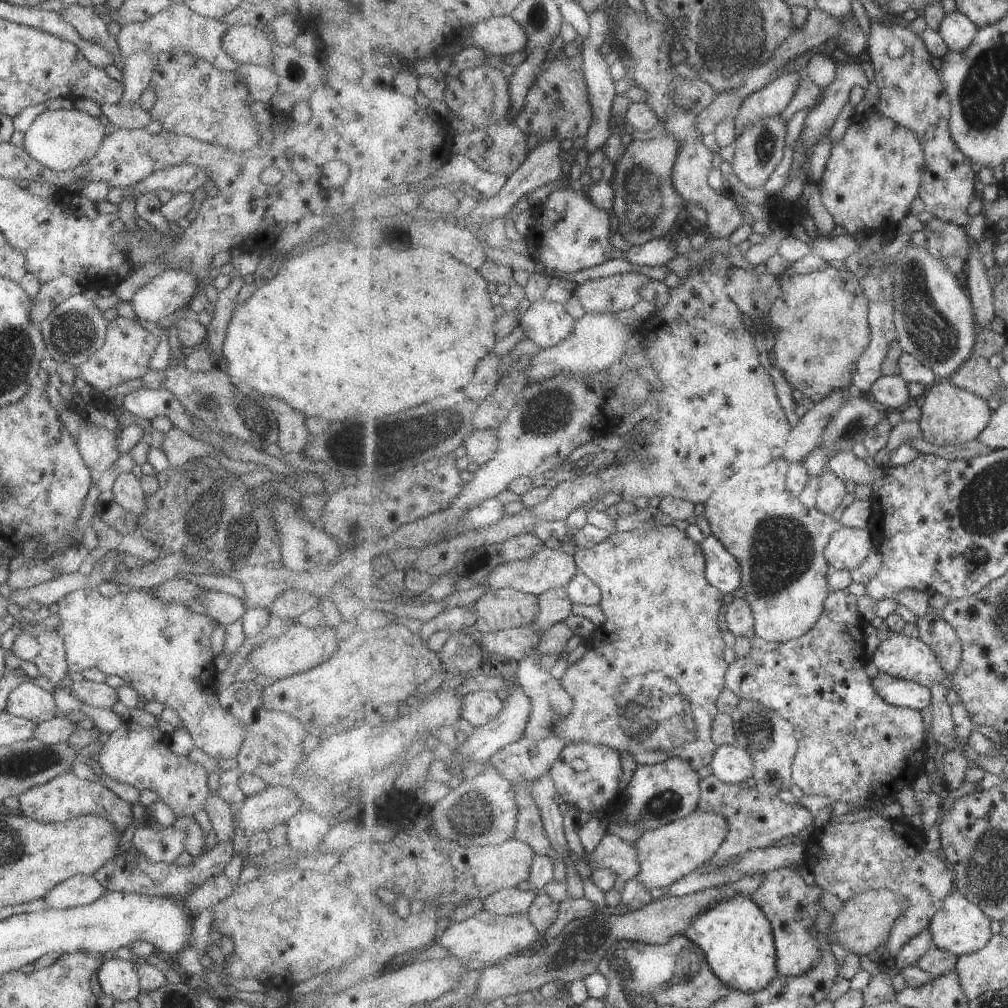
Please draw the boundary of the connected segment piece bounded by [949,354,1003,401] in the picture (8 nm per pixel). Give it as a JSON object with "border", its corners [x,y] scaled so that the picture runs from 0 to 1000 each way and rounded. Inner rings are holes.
{"border":[[[969,351],[964,352],[941,376],[951,385],[959,386],[978,398],[995,381],[990,366],[983,364],[979,355],[975,355],[972,352],[969,353]]]}

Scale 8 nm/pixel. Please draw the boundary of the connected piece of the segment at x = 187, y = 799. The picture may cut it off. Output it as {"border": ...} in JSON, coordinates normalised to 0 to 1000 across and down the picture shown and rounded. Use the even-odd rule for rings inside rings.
{"border":[[[120,714],[118,721],[107,727],[106,734],[102,734],[97,746],[96,756],[99,758],[101,767],[106,772],[111,772],[116,776],[128,778],[137,785],[152,784],[168,802],[174,811],[190,811],[196,804],[201,804],[204,792],[210,788],[205,778],[205,766],[202,762],[188,755],[185,750],[176,750],[168,745],[164,740],[161,728],[155,722],[143,721],[129,714]]]}

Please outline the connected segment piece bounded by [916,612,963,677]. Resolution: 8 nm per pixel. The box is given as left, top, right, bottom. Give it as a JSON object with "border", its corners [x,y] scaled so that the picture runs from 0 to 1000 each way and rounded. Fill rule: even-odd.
{"border":[[[920,608],[911,612],[912,633],[921,639],[931,651],[935,662],[943,672],[953,661],[955,642],[948,625],[932,608]]]}

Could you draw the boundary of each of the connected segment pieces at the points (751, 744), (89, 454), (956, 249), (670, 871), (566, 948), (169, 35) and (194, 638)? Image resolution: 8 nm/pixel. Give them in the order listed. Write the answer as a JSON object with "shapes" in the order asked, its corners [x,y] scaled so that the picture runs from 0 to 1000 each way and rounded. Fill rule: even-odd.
{"shapes":[[[[735,693],[726,708],[730,733],[735,742],[741,743],[748,752],[748,770],[751,782],[764,791],[771,791],[777,782],[788,779],[786,760],[792,745],[792,731],[783,713],[777,712],[770,704],[749,695]]],[[[88,419],[78,424],[75,443],[92,471],[106,466],[120,451],[120,447],[115,442],[115,432],[116,430],[104,424]]],[[[926,215],[916,222],[914,228],[919,235],[919,247],[931,257],[953,255],[959,258],[964,248],[963,236],[956,226],[947,221]]],[[[697,805],[672,813],[653,822],[640,824],[630,837],[636,860],[630,873],[638,876],[644,884],[668,879],[672,873],[680,873],[682,867],[692,865],[716,840],[723,824],[724,817],[718,810]]],[[[720,878],[701,880],[678,890],[662,889],[648,893],[636,903],[624,904],[617,908],[603,908],[594,905],[584,911],[570,912],[561,920],[557,927],[544,931],[541,934],[541,939],[536,943],[521,947],[507,947],[498,954],[482,958],[478,962],[472,991],[484,995],[492,990],[499,991],[507,986],[513,987],[530,980],[535,981],[545,973],[564,976],[568,972],[579,972],[594,964],[594,957],[598,950],[617,933],[634,933],[635,936],[663,938],[671,929],[680,929],[692,909],[729,887],[735,886],[730,886]]],[[[181,3],[169,5],[160,12],[137,23],[120,27],[115,36],[115,45],[122,61],[130,53],[190,54],[201,59],[218,70],[233,70],[240,63],[229,58],[218,47],[218,36],[226,25],[215,19],[199,16]]],[[[76,584],[60,593],[58,601],[58,621],[55,623],[63,639],[63,654],[67,668],[79,667],[83,663],[96,663],[102,669],[114,669],[144,694],[155,694],[166,705],[176,706],[179,715],[186,723],[192,741],[214,755],[233,752],[242,733],[244,718],[226,707],[216,698],[213,685],[209,684],[207,669],[211,675],[211,650],[207,629],[213,619],[192,607],[185,605],[180,598],[163,598],[151,590],[132,584],[127,588],[116,588],[111,592],[101,592],[90,584]]]]}

